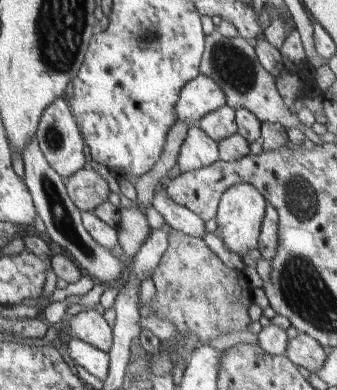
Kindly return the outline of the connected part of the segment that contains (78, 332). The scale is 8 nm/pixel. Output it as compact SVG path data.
M95 309L72 315L68 325L74 337L95 345L95 348L103 352L110 353L114 347L114 328L109 326L103 313Z

